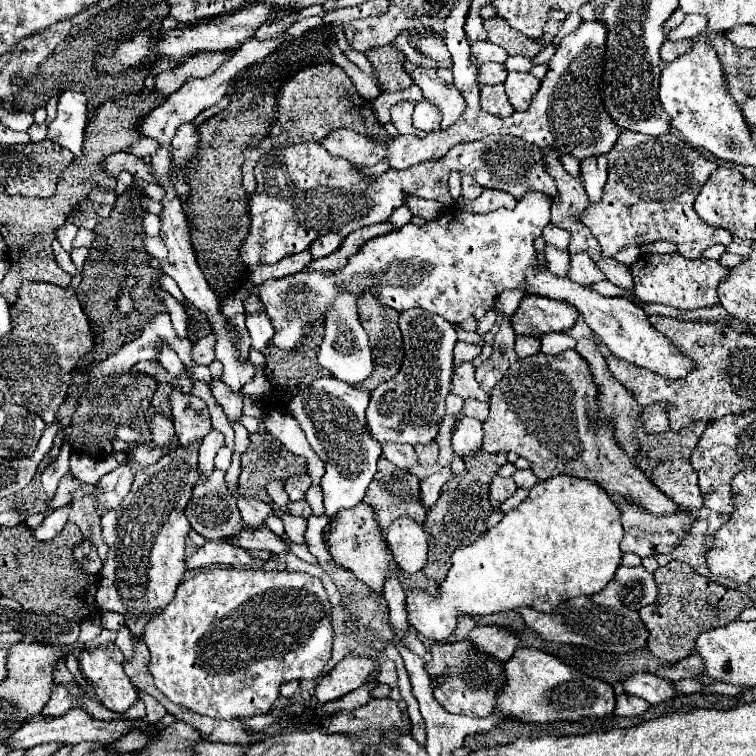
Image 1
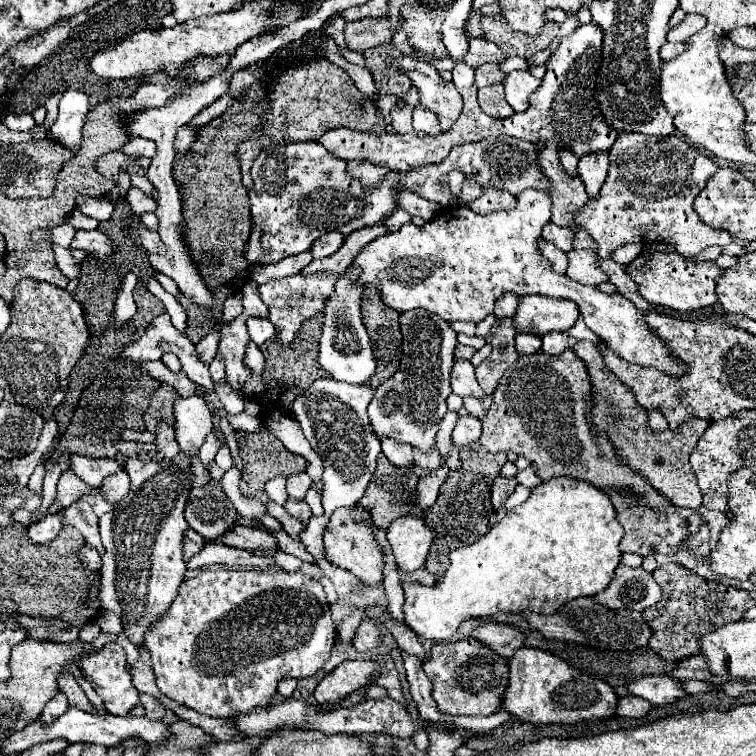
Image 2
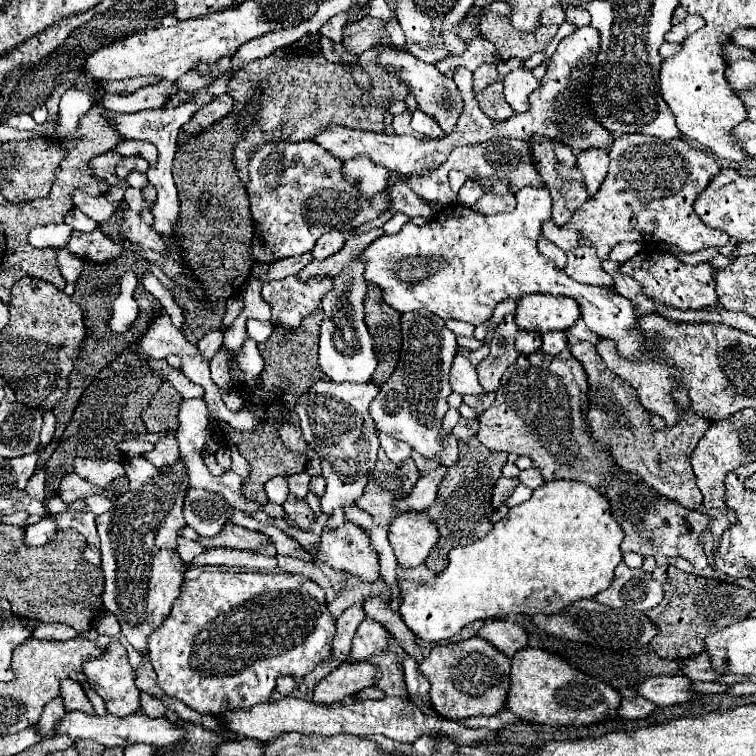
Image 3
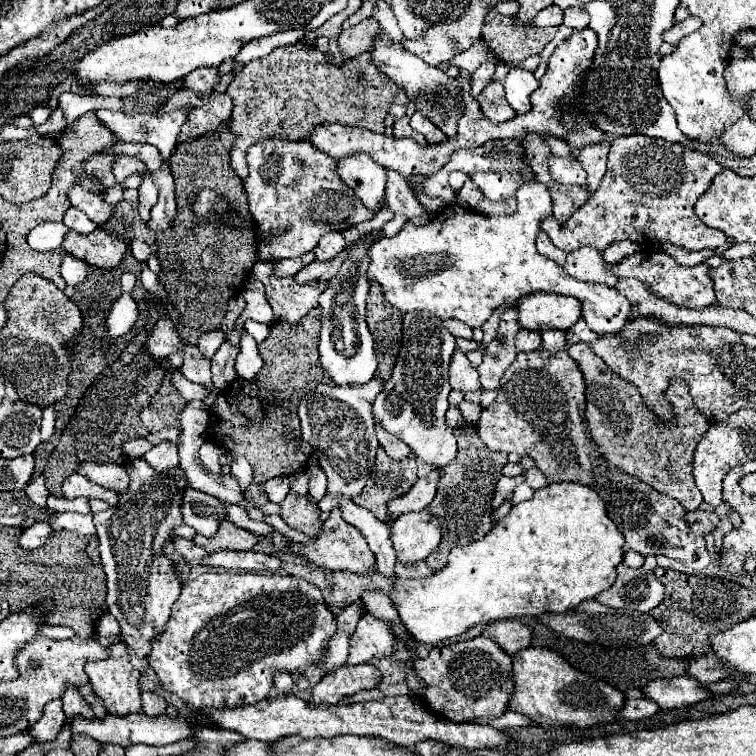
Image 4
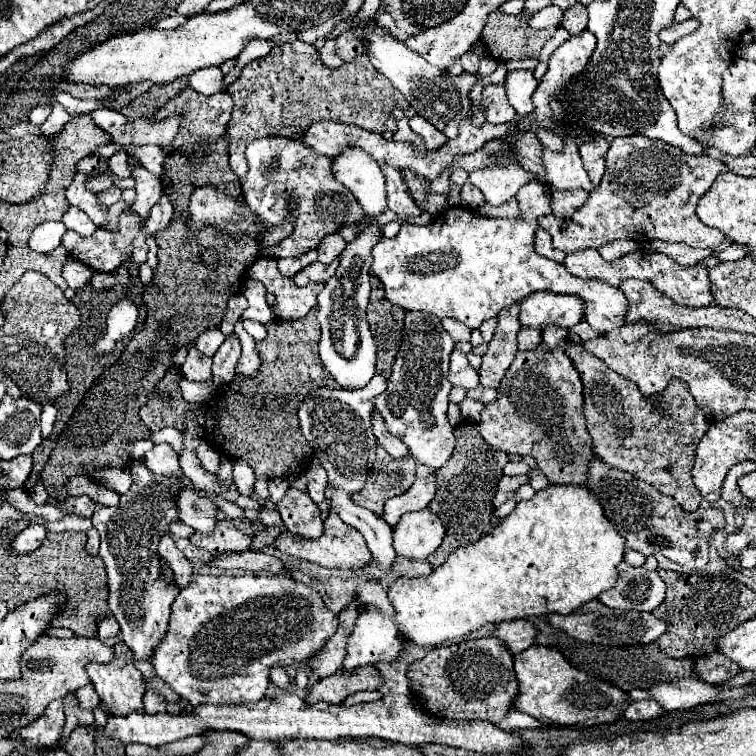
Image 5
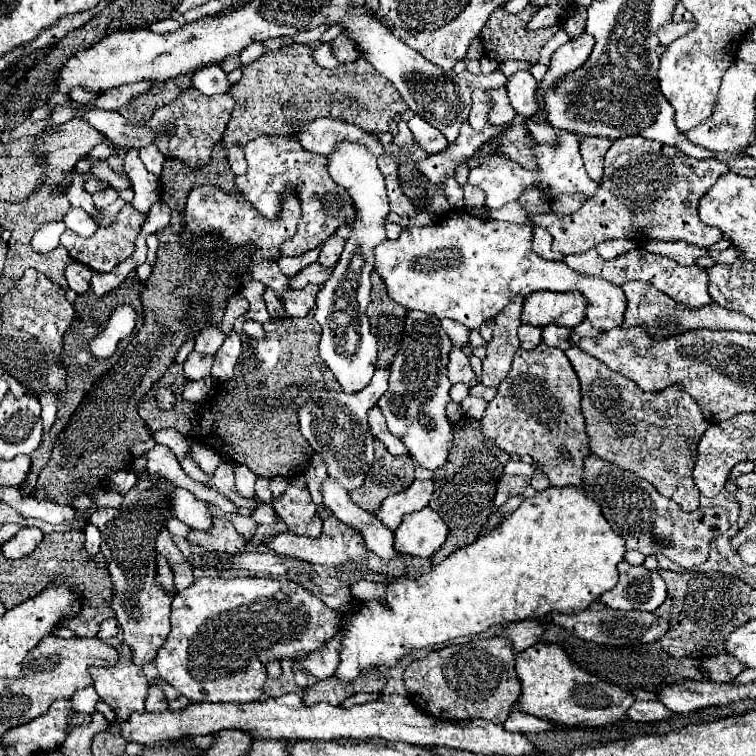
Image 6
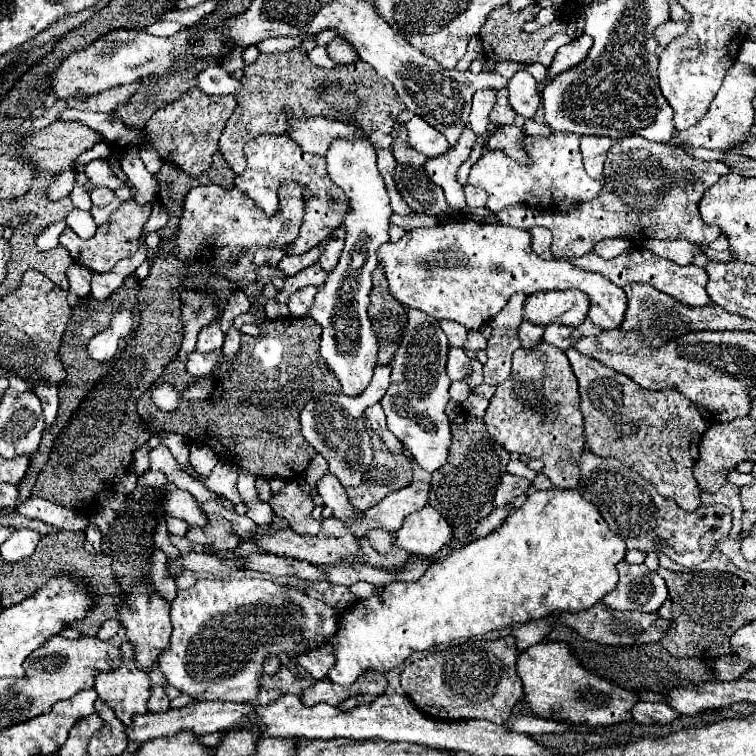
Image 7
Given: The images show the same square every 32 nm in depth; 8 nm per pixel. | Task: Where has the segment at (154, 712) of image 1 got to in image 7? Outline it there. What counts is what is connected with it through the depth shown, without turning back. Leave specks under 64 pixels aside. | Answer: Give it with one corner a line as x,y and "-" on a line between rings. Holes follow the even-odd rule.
152,686
152,698
148,700
148,712
166,712
168,710
168,696
162,686

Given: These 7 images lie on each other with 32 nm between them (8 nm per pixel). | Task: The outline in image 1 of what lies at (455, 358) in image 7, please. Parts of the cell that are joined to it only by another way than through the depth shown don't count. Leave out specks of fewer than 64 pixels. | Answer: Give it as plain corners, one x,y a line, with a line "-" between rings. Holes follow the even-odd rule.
472,364
458,366
454,370
454,374
452,374
452,392
462,396
464,400
466,398
474,398
474,400
480,400
480,402
488,402
490,396
484,390
480,390
480,386
476,384
474,370
476,368

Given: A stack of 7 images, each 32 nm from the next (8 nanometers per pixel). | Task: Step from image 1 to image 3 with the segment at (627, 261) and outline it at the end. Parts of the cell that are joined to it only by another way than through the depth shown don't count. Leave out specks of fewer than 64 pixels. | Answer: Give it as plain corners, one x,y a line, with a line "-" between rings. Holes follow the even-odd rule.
624,242
624,244
618,244
618,246
614,246
610,250
608,260
624,263
631,259
632,256
636,256
638,252
640,252
640,244
636,244
636,242

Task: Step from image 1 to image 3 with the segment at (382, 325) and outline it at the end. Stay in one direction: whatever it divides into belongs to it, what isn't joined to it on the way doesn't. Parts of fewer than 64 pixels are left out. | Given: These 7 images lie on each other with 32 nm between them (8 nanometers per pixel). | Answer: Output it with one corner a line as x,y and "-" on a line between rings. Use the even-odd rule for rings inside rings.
368,284
364,298
364,322
374,340
374,352
378,358
378,368
370,382
384,384
396,370
402,336
400,336
400,312
390,308
382,300
382,292
376,284

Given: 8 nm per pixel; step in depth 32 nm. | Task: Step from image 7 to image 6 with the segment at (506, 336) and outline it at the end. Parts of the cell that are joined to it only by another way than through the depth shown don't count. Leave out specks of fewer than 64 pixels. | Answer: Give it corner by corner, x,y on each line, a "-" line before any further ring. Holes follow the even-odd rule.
514,298
512,304
508,304
498,316
492,340
486,344
488,352
482,362
482,384
498,388
500,382
506,378
514,352
518,350
518,328
520,328
520,312
522,312
522,300

